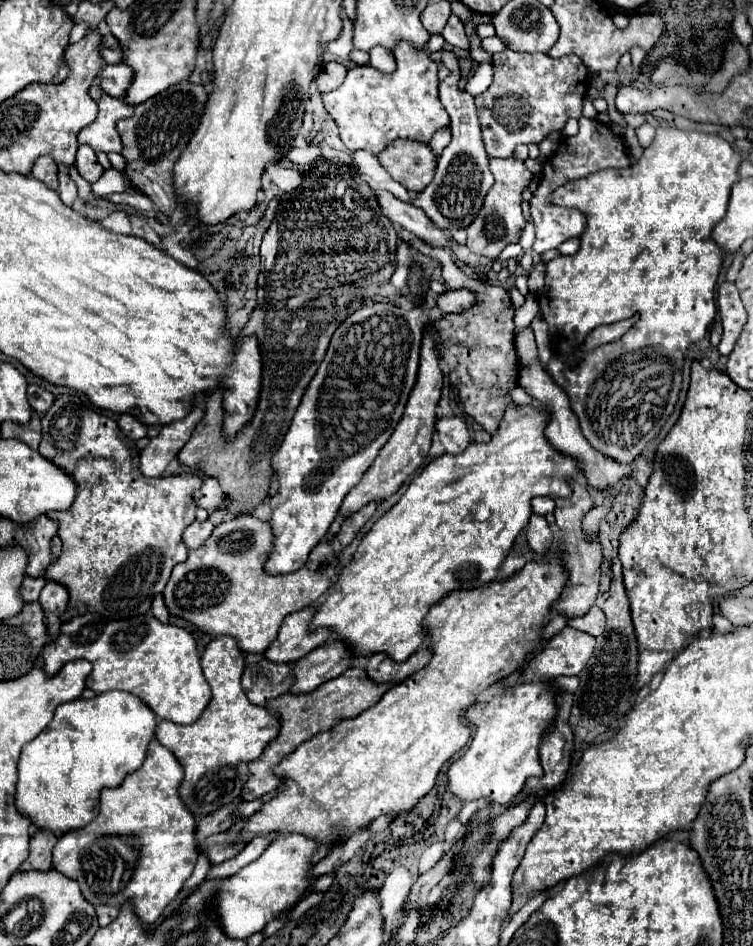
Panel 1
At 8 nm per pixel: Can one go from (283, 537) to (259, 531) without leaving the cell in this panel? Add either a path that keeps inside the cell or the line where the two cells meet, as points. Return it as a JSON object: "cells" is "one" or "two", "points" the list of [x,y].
{"cells":"two","points":[[269,521],[274,532],[274,548],[268,557],[265,568],[272,575],[285,575],[301,569],[306,564],[310,551],[321,541],[323,536]]}

